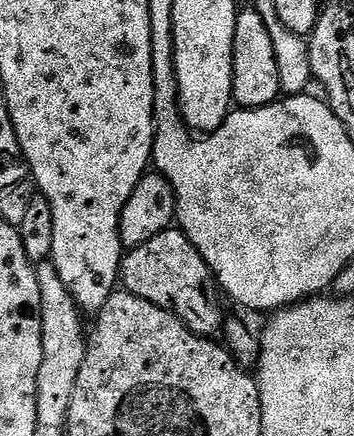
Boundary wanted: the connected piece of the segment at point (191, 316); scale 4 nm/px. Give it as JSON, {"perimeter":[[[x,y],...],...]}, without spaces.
{"perimeter":[[[181,229],[161,230],[156,236],[125,251],[120,282],[130,293],[169,310],[194,334],[214,336],[223,329],[219,287],[200,252]]]}

